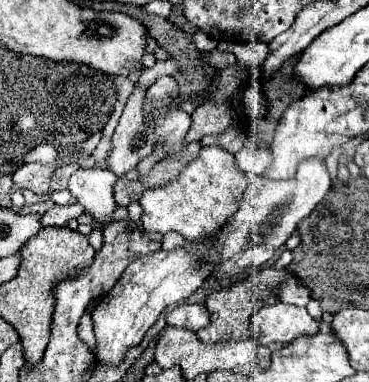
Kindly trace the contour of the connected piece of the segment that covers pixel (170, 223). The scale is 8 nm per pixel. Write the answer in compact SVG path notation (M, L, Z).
M211 146L201 148L199 156L191 160L177 176L177 180L145 190L139 198L139 204L143 208L141 224L145 232L179 232L185 240L195 242L205 234L213 234L219 230L227 220L239 210L243 204L243 194L247 190L249 182L247 176L235 166L235 158L231 152Z

